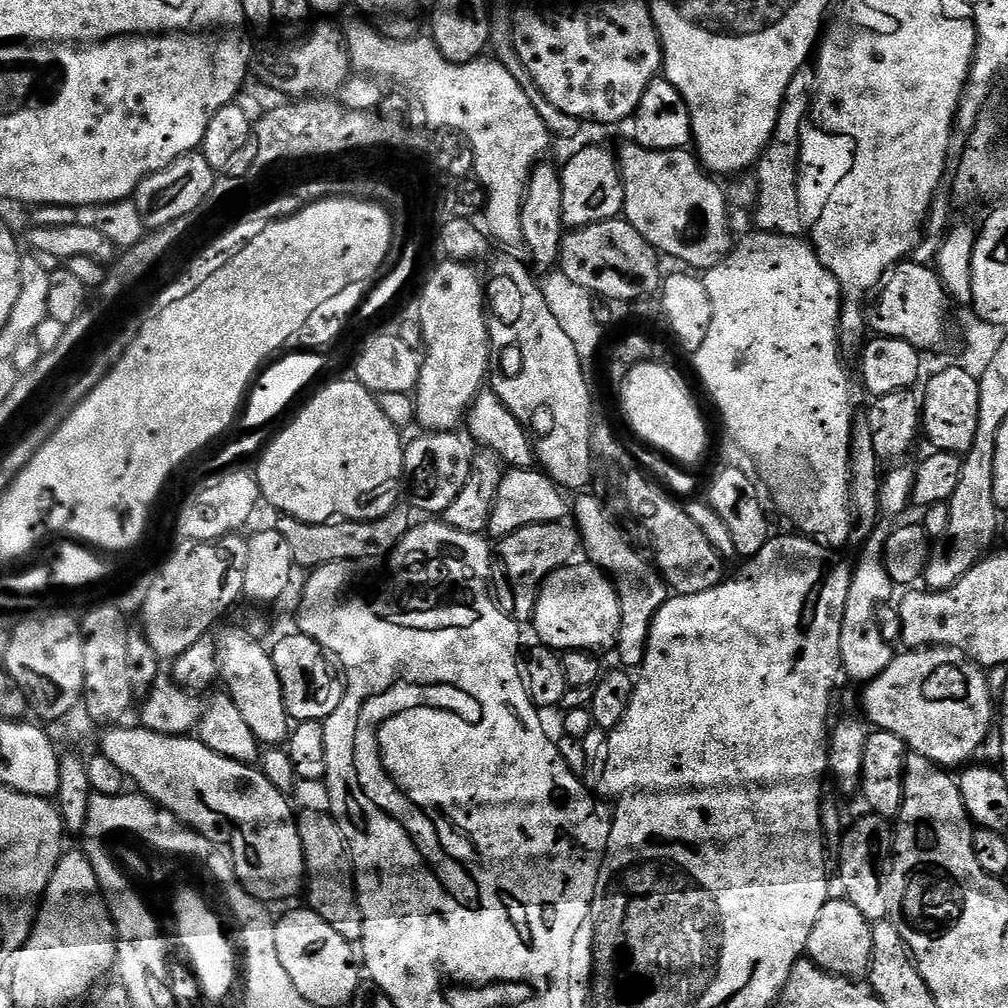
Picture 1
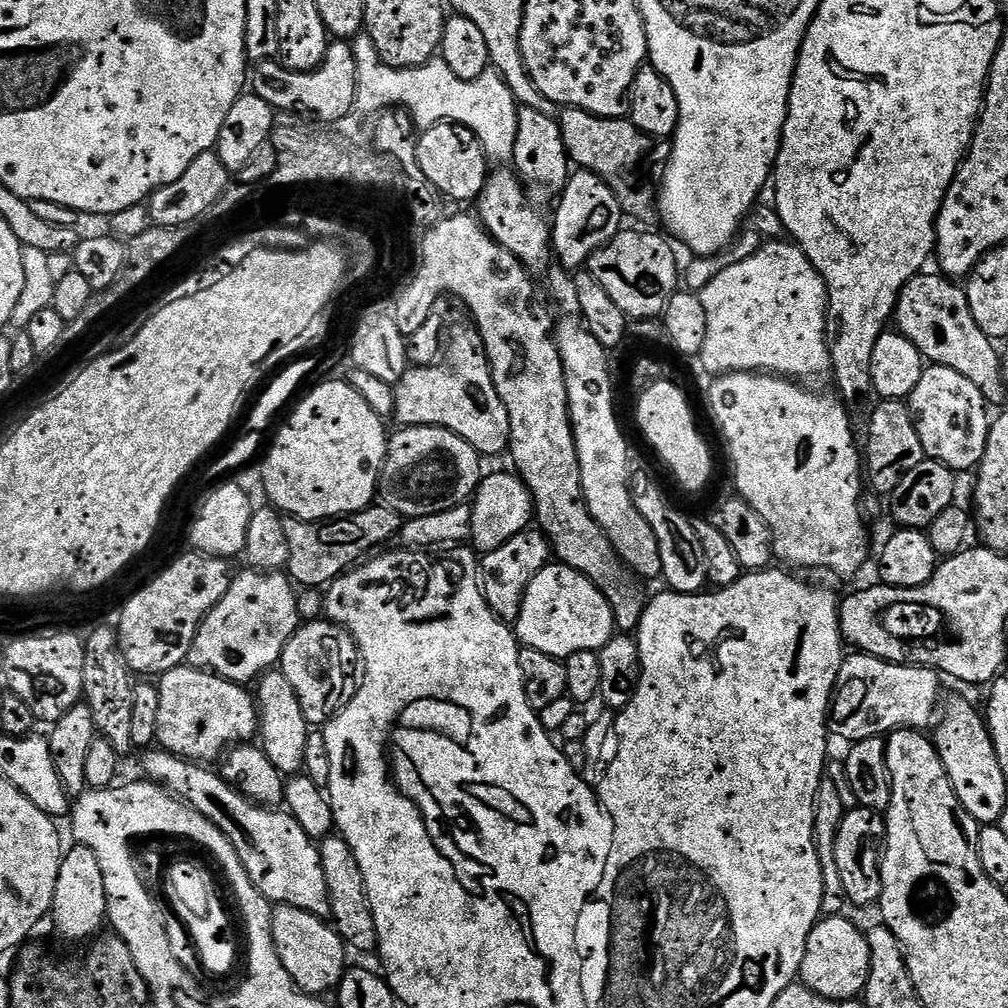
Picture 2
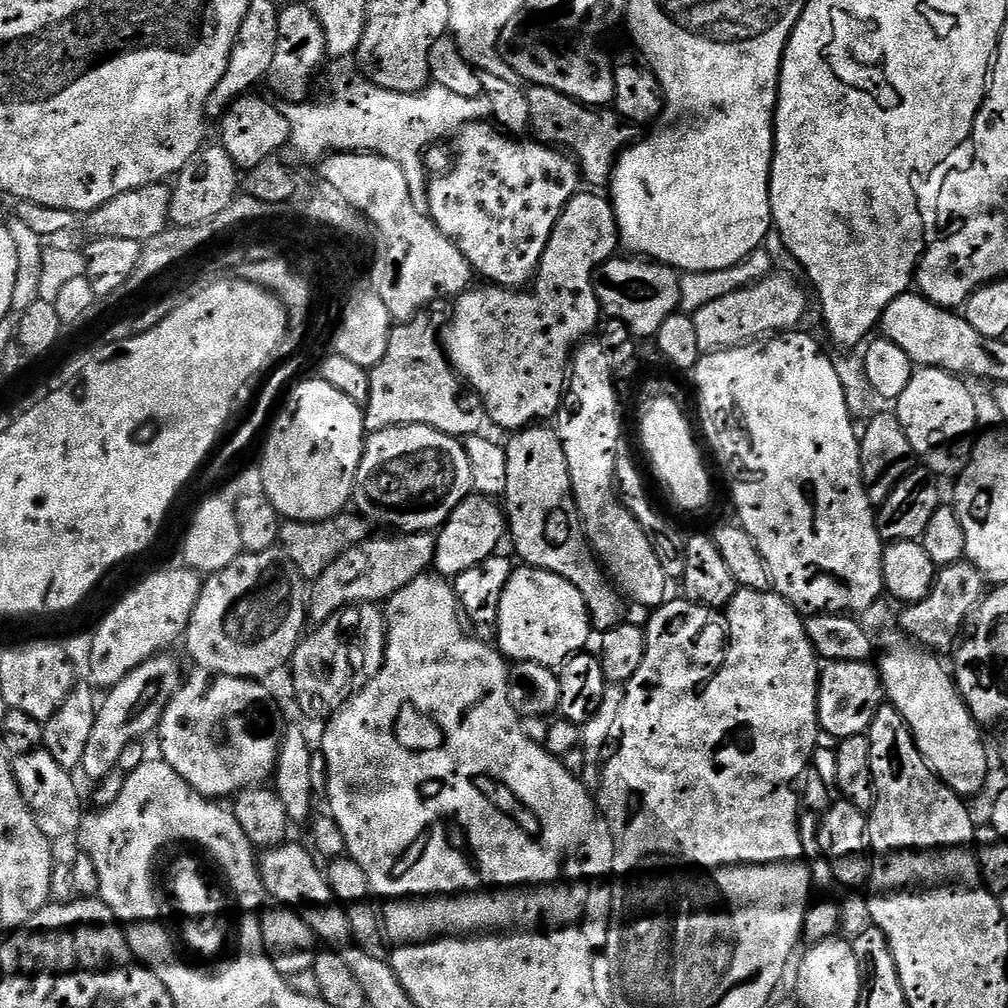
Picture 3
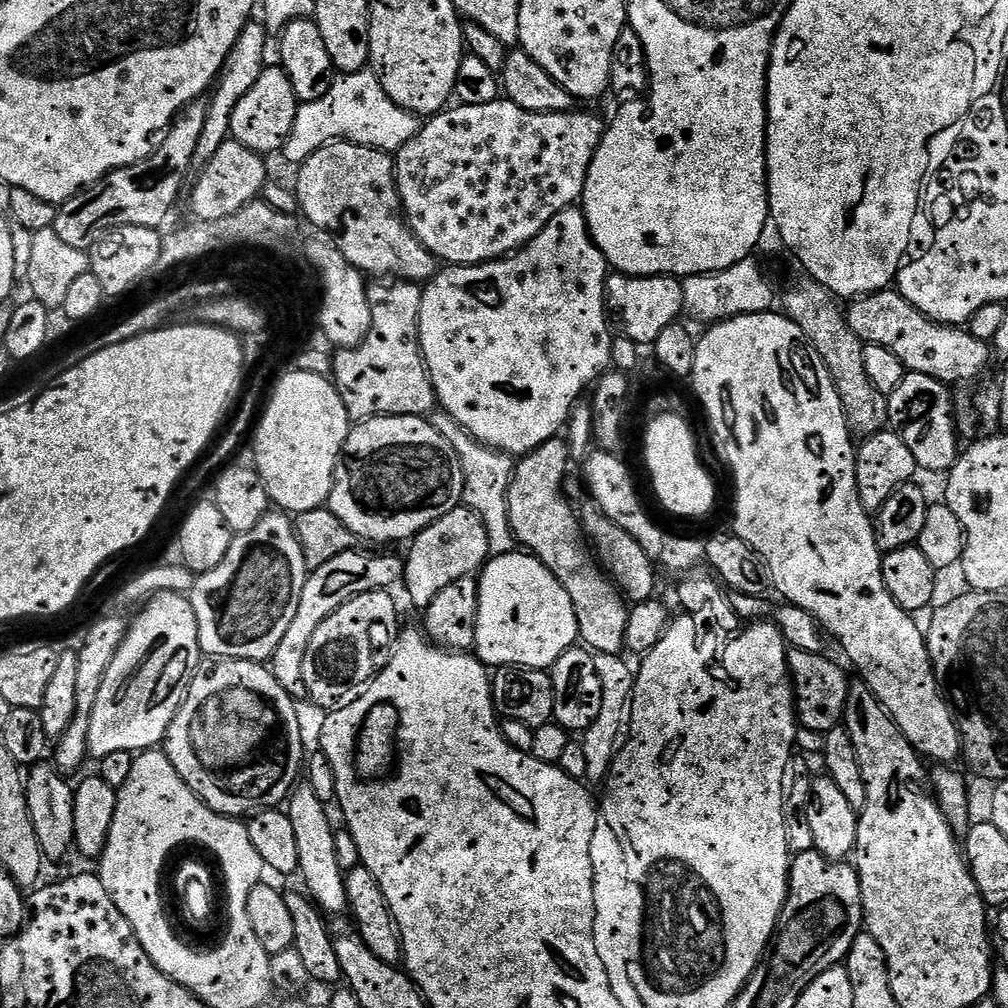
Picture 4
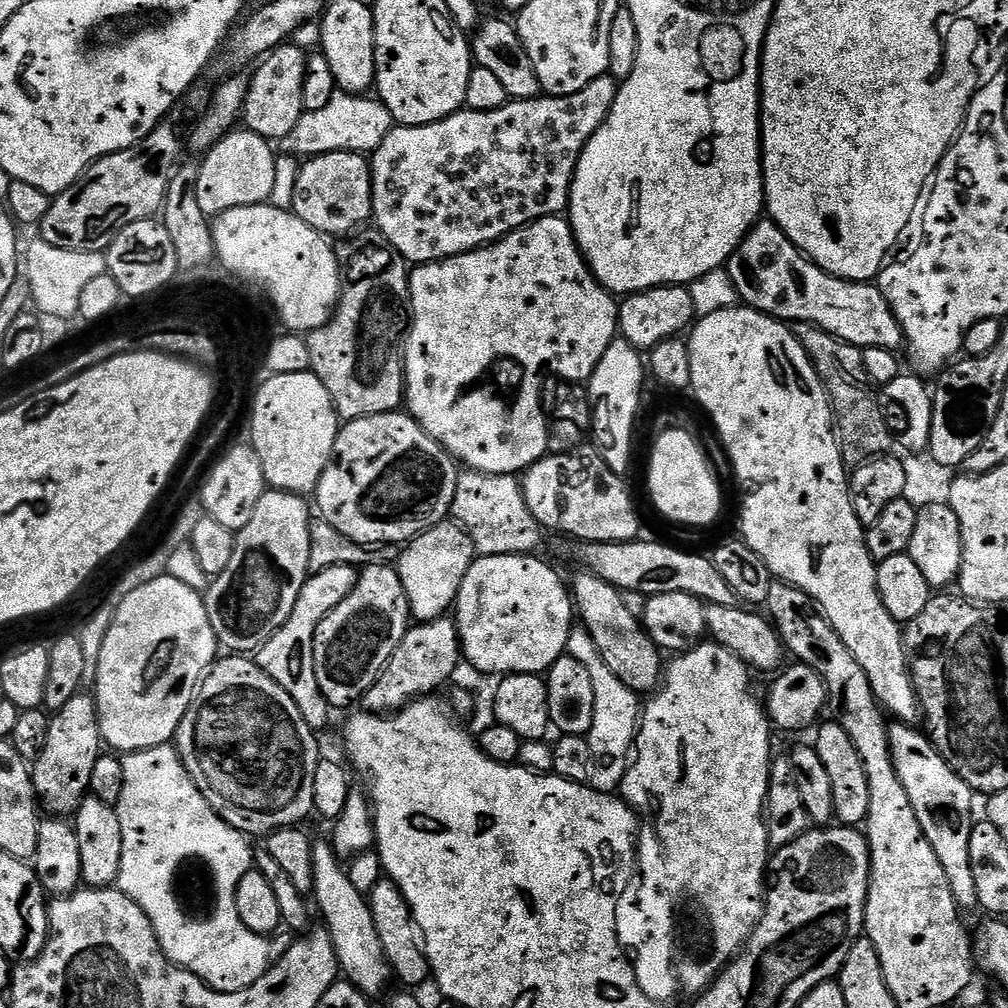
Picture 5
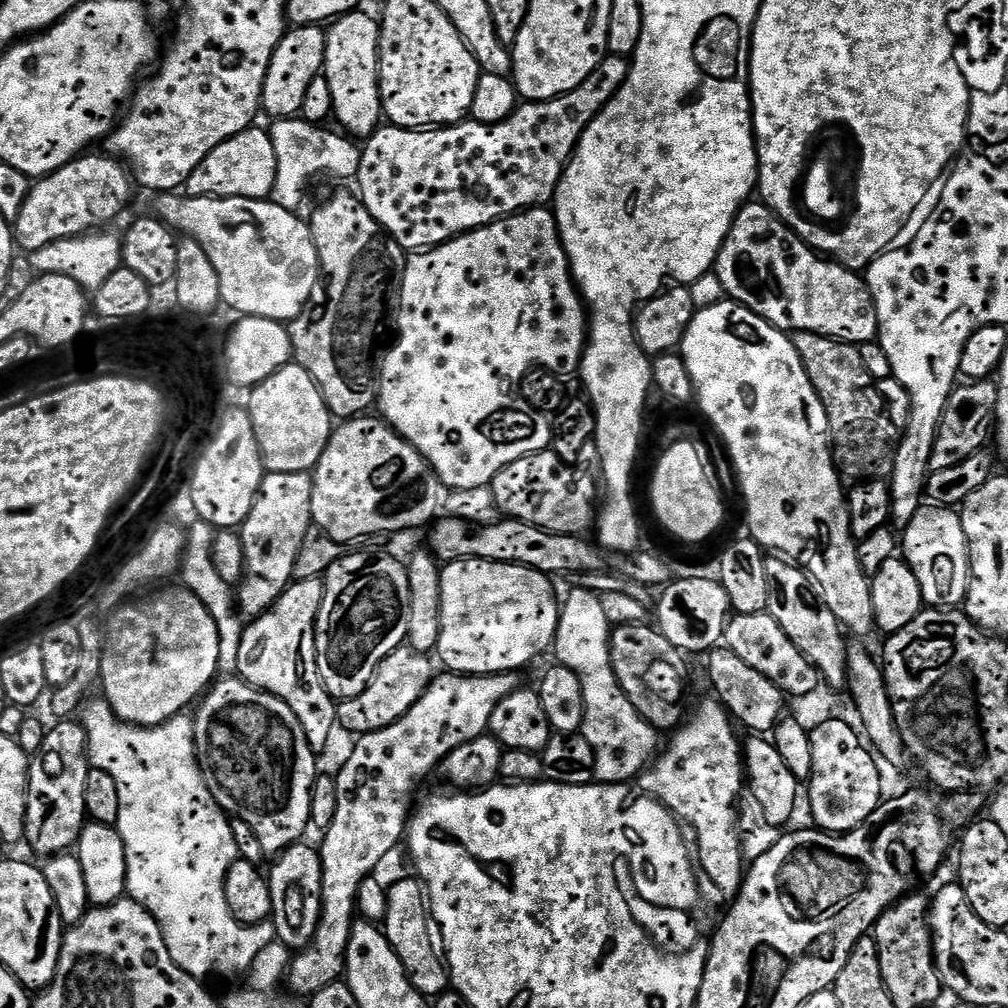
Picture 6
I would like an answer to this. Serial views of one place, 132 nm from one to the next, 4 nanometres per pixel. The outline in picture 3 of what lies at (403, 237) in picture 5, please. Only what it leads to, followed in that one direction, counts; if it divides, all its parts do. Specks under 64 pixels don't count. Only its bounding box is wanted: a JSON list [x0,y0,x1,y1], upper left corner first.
[426,120,582,290]

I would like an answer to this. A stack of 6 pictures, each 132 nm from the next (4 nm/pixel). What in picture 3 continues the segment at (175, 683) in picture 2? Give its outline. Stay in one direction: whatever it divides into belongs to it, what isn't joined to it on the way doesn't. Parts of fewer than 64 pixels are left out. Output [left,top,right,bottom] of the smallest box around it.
[158,675,282,798]

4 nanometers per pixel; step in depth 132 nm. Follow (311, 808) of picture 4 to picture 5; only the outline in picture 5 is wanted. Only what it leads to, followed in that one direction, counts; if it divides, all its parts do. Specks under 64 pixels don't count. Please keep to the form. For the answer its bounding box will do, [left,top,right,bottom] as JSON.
[312,842,393,998]

